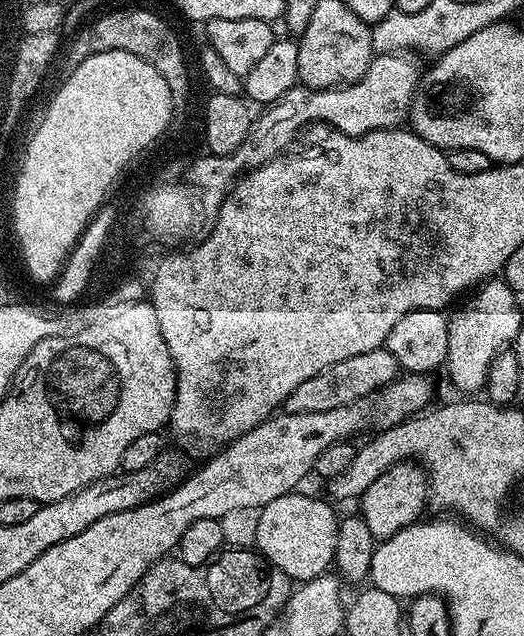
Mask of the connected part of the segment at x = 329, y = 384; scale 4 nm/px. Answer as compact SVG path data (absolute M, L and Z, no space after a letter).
M384 347L371 349L371 353L359 353L355 357L347 357L347 361L339 361L326 371L315 373L315 377L307 377L303 385L298 385L283 404L286 415L299 413L327 413L327 409L354 406L364 395L372 391L380 392L394 382L395 360L390 351Z

